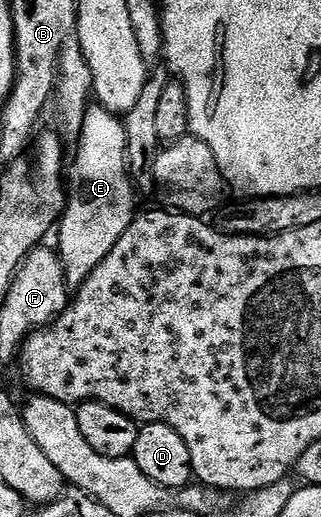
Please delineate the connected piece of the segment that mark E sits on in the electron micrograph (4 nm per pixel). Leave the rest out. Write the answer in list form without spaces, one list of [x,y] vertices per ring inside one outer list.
[[[97,104],[91,105],[84,116],[82,130],[76,139],[78,151],[74,154],[74,163],[68,166],[68,181],[65,183],[66,209],[62,211],[62,217],[56,227],[58,234],[58,259],[62,262],[66,284],[71,288],[84,285],[88,276],[96,272],[96,268],[116,248],[116,240],[128,232],[128,228],[134,222],[136,209],[134,210],[134,189],[130,173],[126,168],[126,124],[119,115],[111,110],[104,109]]]

